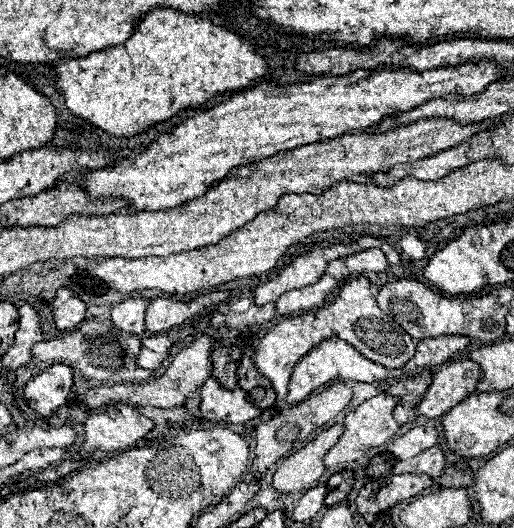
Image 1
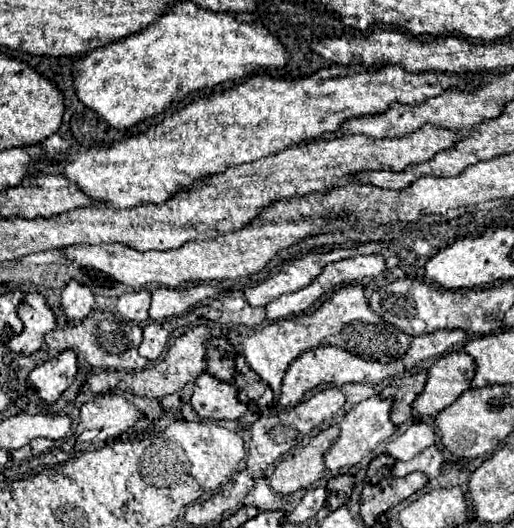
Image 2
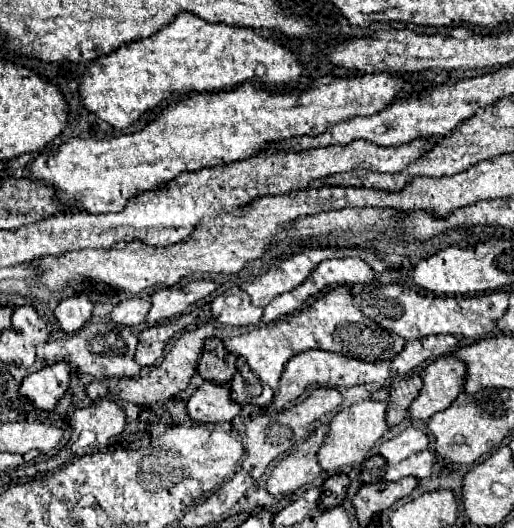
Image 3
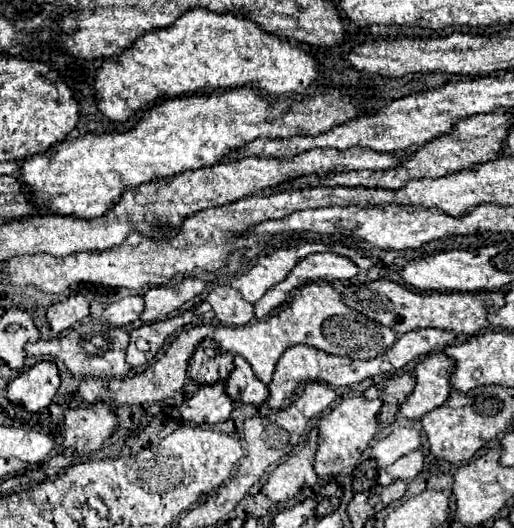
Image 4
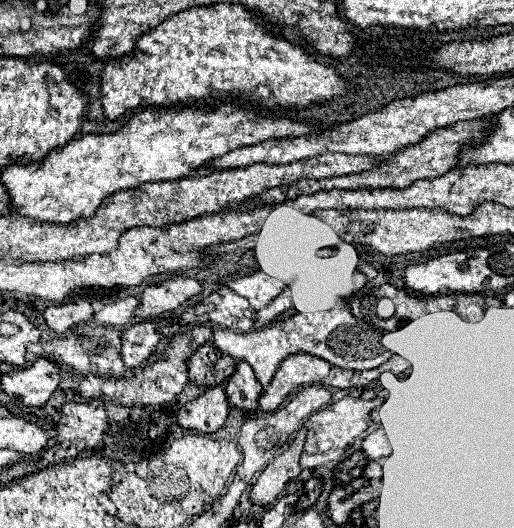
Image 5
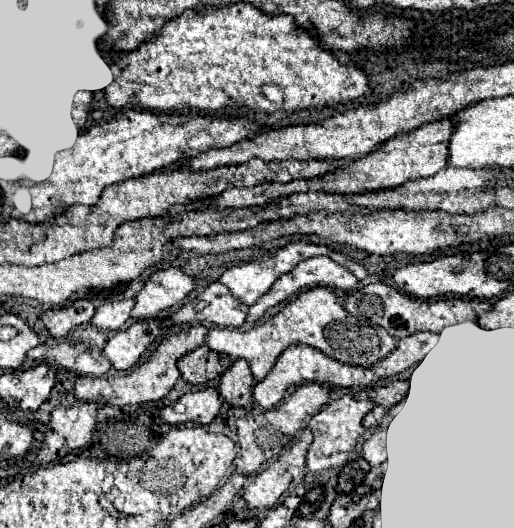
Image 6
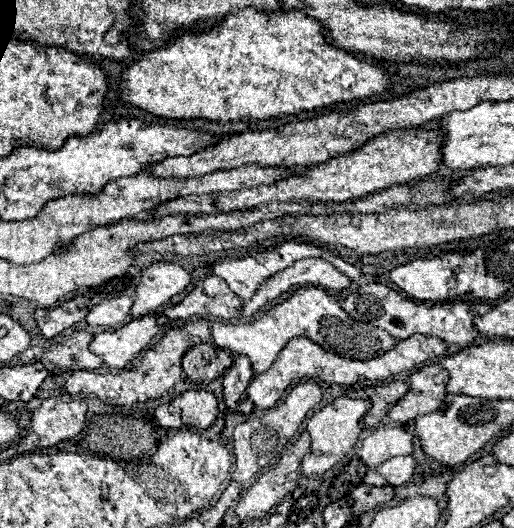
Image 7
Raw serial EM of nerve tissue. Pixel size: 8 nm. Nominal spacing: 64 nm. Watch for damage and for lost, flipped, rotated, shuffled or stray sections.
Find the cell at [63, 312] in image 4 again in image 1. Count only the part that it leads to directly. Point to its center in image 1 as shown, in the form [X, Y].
[69, 310]

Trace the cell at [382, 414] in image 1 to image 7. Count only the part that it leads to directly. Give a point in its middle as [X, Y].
[335, 429]

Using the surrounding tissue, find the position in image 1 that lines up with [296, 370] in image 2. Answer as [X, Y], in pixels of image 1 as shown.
[303, 368]

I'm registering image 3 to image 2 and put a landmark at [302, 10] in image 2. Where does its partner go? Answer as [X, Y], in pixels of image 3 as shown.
[299, 18]

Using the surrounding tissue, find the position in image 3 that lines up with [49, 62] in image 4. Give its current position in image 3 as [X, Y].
[46, 62]

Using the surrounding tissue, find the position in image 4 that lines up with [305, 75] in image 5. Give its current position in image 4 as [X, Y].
[307, 71]

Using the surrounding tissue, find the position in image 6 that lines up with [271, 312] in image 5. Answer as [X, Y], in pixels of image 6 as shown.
[269, 307]

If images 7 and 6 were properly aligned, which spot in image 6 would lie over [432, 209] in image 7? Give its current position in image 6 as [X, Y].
[430, 214]

